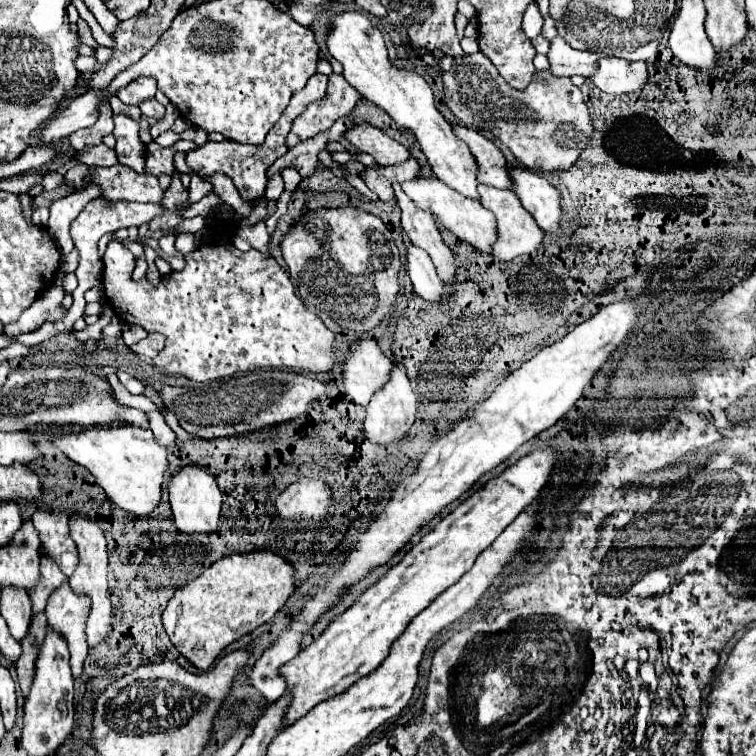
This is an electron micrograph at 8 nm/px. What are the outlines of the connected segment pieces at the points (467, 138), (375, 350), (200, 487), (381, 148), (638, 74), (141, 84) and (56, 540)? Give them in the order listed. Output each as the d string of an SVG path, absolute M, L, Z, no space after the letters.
M451 123L451 127L455 135L471 147L471 153L475 155L475 163L477 163L479 183L491 185L497 189L511 189L513 181L509 177L509 167L501 149L481 133L473 131L471 127L463 127L457 123Z
M349 335L345 355L341 357L341 377L343 377L343 385L345 385L347 393L353 397L353 401L367 407L371 395L375 391L379 391L387 383L391 365L393 365L391 359L379 349L379 345L377 345L377 341L373 337Z
M183 465L169 479L169 503L173 509L175 525L181 533L207 533L213 531L219 523L221 513L221 491L215 483L215 477L201 465Z
M353 123L343 133L343 137L355 147L355 151L373 155L379 165L395 165L411 157L411 153L401 143L369 123Z
M603 57L597 63L595 75L589 81L611 95L637 93L647 83L647 67L643 61L627 61L617 57Z
M139 77L133 79L127 87L121 87L117 91L117 97L125 103L125 105L139 105L141 101L147 101L151 97L155 97L157 91L157 83L151 77Z
M37 509L31 517L35 529L39 531L43 549L55 559L59 569L71 577L79 559L75 541L69 537L67 527L67 513L65 511L41 511Z

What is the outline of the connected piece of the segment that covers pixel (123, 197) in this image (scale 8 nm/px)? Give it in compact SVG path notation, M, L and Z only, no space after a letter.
M113 165L113 167L99 167L93 171L93 181L97 181L103 187L103 197L109 201L139 201L139 203L159 203L163 197L163 189L155 175L139 175L137 171L131 171L131 167Z

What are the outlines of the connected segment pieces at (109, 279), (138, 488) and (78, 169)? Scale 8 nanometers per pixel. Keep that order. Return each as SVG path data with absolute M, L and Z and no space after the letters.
M111 241L107 245L104 257L103 257L103 291L105 291L105 297L107 301L111 303L111 307L115 309L117 317L127 323L127 325L139 325L143 327L147 333L161 333L165 335L165 347L163 351L153 359L155 367L163 369L163 373L171 373L171 375L183 375L191 381L199 381L199 383L205 383L205 381L215 381L215 379L221 379L221 377L231 377L231 375L237 375L237 373L247 373L247 371L257 371L259 369L279 369L279 367L287 367L287 369L297 369L297 371L309 371L309 373L325 373L329 371L337 361L339 361L339 355L341 355L341 349L335 345L335 335L323 325L323 321L311 313L303 301L295 295L295 289L293 289L293 283L291 279L287 277L287 273L281 269L281 265L271 257L271 253L263 253L263 251L257 251L257 249L251 249L247 253L239 251L233 243L203 243L201 247L197 247L193 253L185 255L185 267L181 271L171 271L167 275L161 277L161 281L157 285L153 285L151 281L147 281L147 277L143 277L141 281L133 281L132 273L135 268L134 255L119 241Z
M137 425L91 427L79 433L53 433L49 441L71 461L85 467L117 507L135 515L145 515L159 505L161 483L167 471L167 453L157 445L149 429Z
M75 163L75 165L71 165L71 169L65 173L65 179L79 189L81 183L83 183L83 175L85 175L85 173L87 173L87 167L81 165L81 163Z

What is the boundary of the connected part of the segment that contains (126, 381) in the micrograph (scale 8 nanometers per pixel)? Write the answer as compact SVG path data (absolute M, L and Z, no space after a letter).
M117 371L117 377L119 377L121 385L123 385L129 393L133 393L133 395L141 395L141 393L145 391L145 385L143 385L141 379L137 379L137 377L129 375L129 373L123 373L123 371Z

